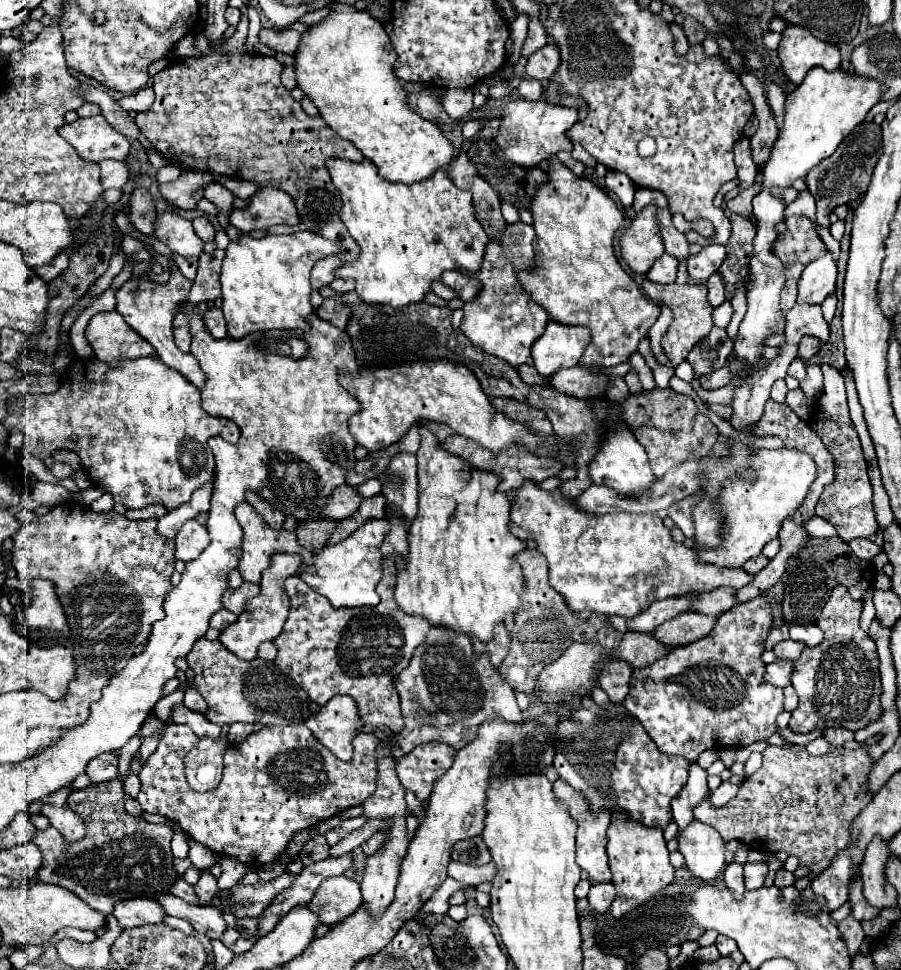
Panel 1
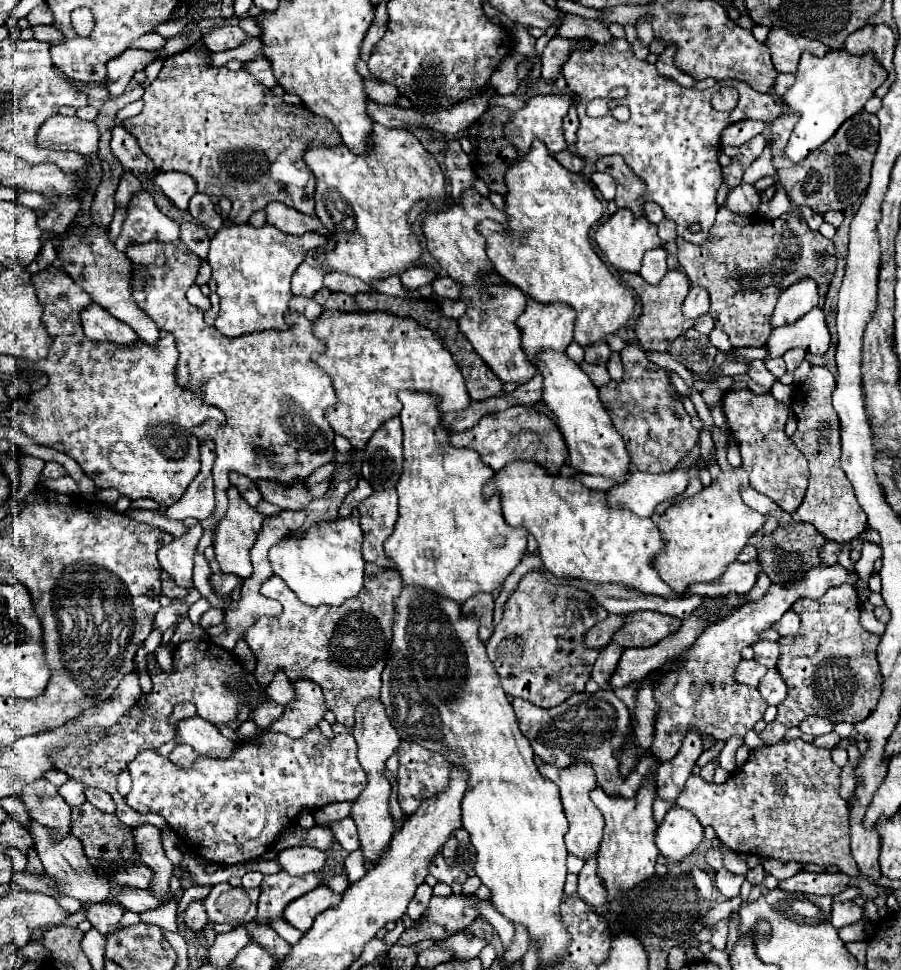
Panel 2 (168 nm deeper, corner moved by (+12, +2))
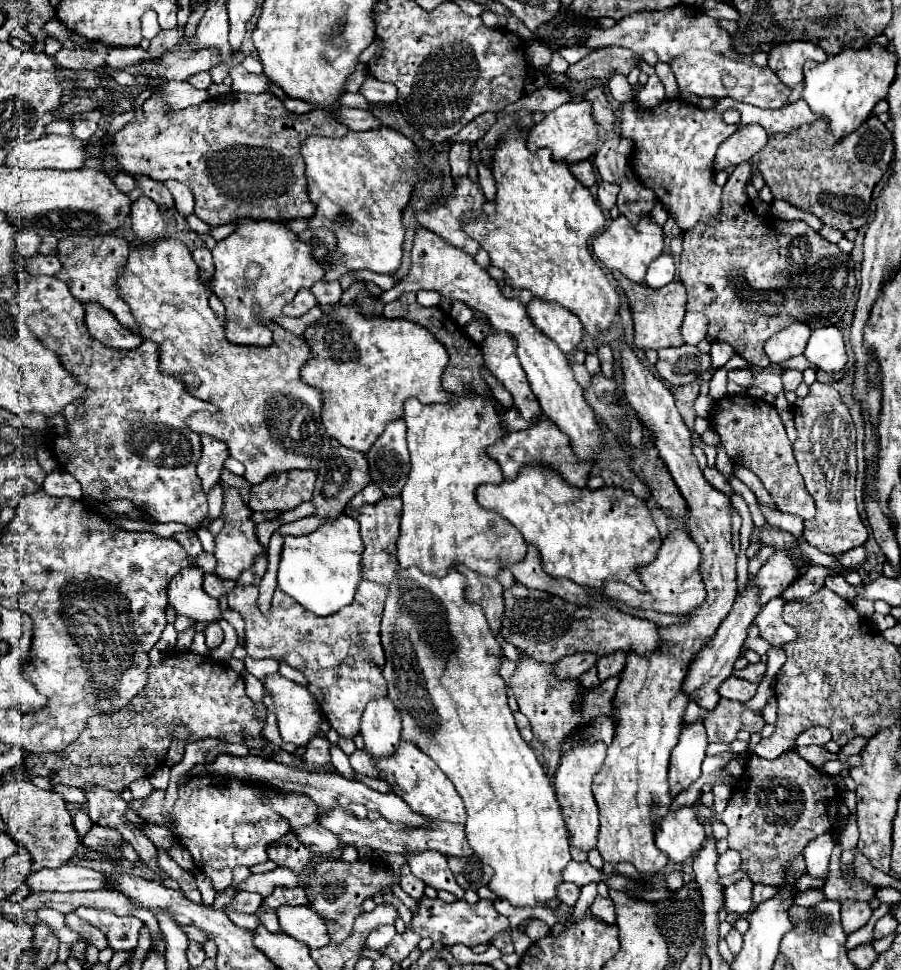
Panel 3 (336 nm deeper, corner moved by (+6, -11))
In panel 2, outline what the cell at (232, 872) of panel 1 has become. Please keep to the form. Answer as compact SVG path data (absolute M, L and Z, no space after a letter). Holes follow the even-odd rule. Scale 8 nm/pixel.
M191 886L186 889L178 904L177 917L183 919L188 905L195 900L204 900L210 893L210 890L211 888L208 886Z

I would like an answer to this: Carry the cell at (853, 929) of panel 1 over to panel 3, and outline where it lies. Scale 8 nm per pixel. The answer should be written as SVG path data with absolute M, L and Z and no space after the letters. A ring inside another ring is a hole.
M842 903L842 927L846 935L852 935L868 923L872 909L868 903Z

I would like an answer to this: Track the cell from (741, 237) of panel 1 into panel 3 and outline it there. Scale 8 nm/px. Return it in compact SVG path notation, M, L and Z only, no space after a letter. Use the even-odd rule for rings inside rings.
M752 163L738 165L722 189L722 219L718 219L714 227L698 227L698 231L684 233L678 277L688 289L688 311L700 311L708 317L708 335L716 341L730 343L752 367L766 369L770 365L770 359L764 353L766 339L794 319L806 319L812 329L836 325L850 307L856 277L850 255L822 239L804 221L756 217L746 195L746 185L752 175Z

